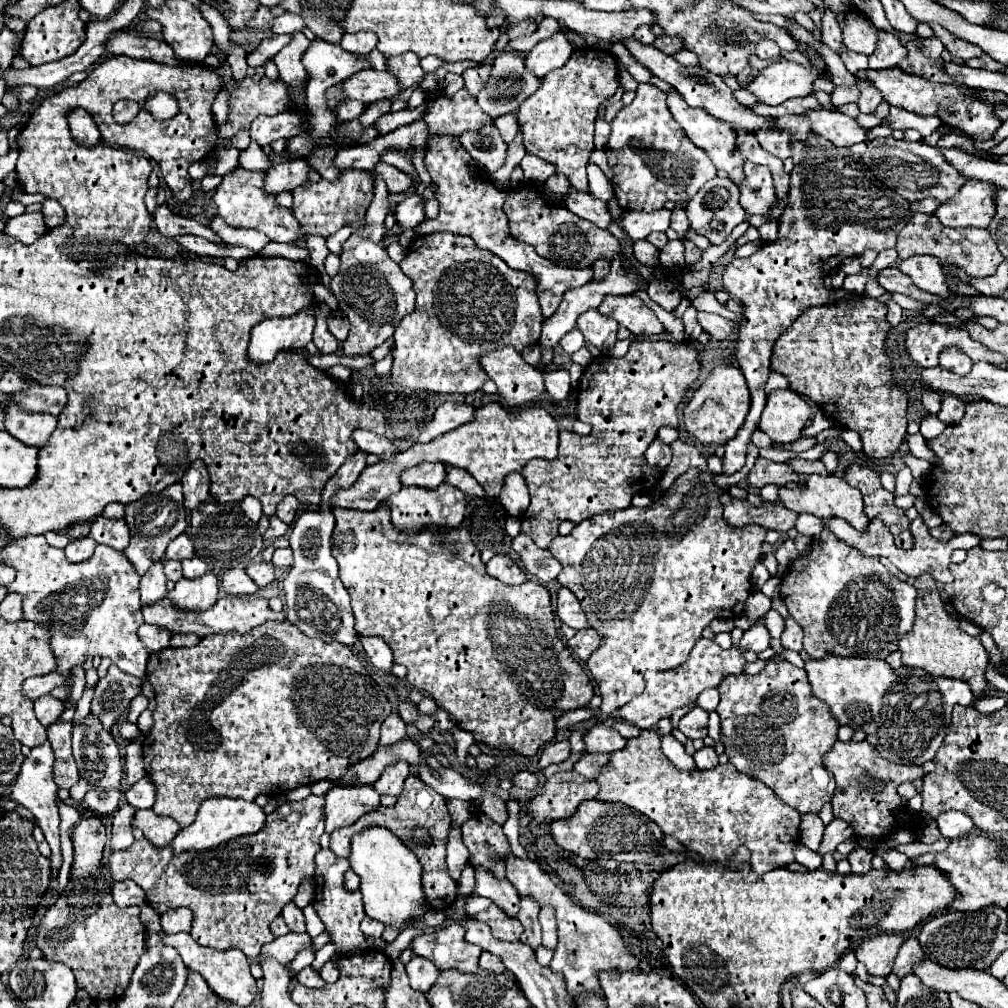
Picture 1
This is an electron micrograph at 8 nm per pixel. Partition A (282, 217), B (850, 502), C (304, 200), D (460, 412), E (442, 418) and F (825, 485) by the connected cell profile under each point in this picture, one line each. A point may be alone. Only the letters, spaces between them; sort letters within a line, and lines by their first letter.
A
B F
C
D E

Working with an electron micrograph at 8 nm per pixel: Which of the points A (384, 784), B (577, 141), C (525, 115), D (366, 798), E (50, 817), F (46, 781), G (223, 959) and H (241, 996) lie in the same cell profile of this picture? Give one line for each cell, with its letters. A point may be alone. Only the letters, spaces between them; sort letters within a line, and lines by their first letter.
A
B C
D
E F
G H

